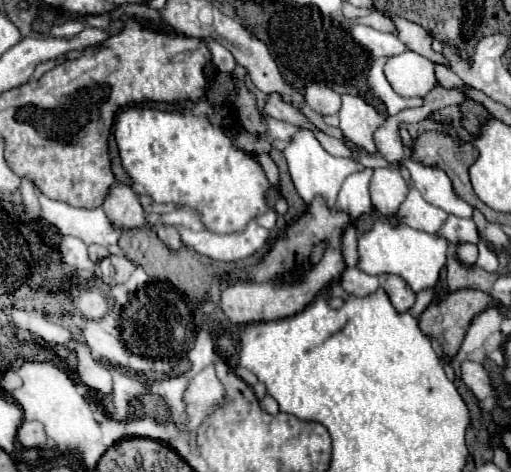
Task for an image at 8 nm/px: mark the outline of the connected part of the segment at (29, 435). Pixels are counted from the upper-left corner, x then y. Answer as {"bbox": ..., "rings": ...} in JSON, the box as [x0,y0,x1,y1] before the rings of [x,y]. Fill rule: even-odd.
{"bbox":[16,422,46,448],"rings":[[[22,422],[16,438],[24,448],[34,448],[34,446],[44,446],[46,444],[44,428],[38,422]]]}

